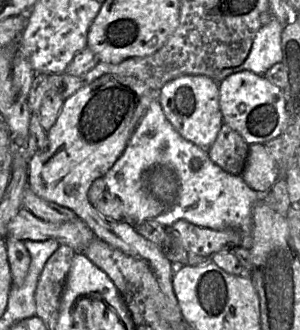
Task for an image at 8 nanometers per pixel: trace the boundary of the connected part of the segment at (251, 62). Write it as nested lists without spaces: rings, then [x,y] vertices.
[[[276,17],[263,24],[255,35],[247,59],[237,67],[224,69],[217,77],[218,84],[226,77],[244,70],[265,75],[274,64],[282,62],[283,30],[284,25]]]

